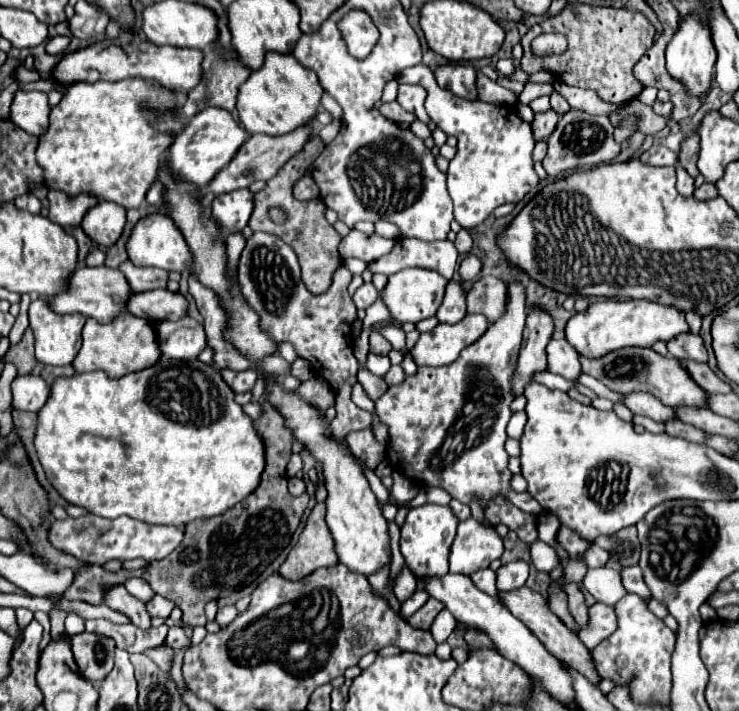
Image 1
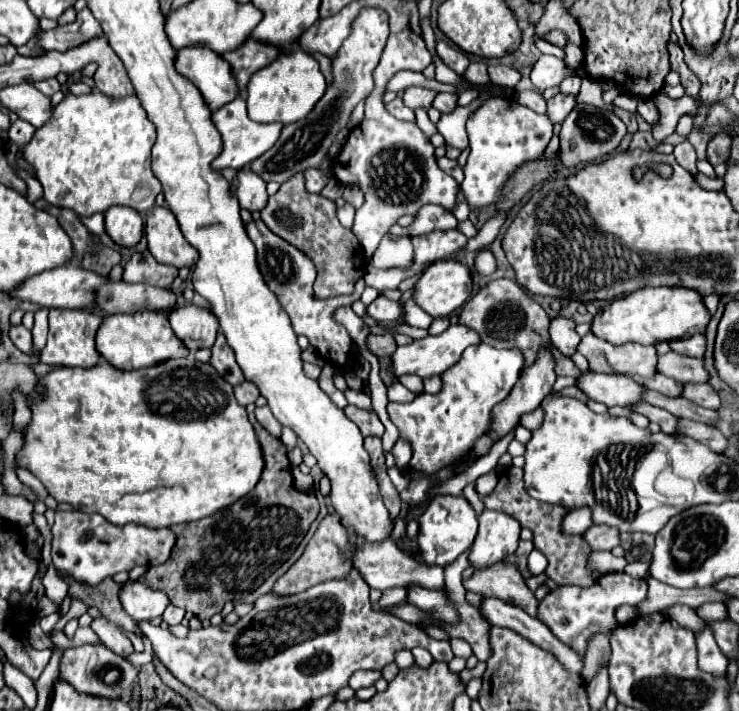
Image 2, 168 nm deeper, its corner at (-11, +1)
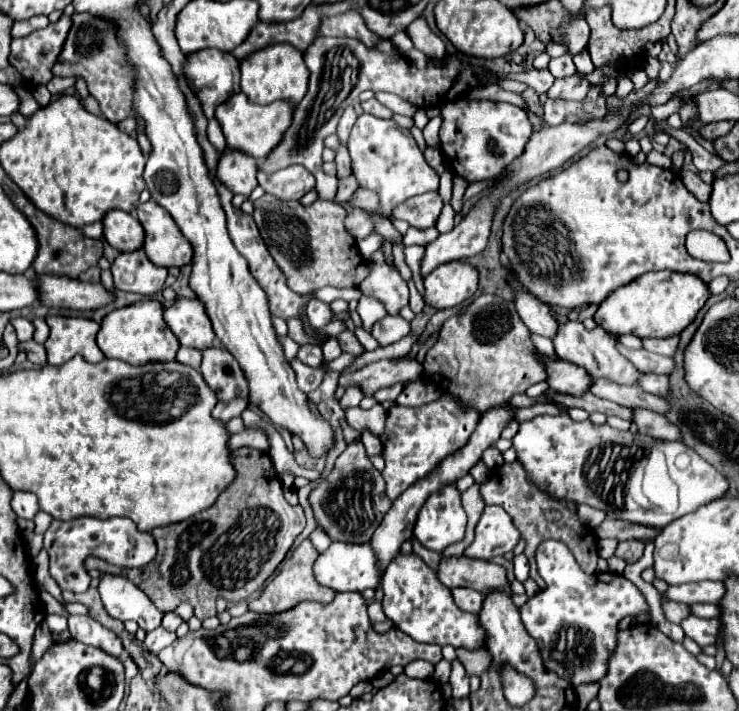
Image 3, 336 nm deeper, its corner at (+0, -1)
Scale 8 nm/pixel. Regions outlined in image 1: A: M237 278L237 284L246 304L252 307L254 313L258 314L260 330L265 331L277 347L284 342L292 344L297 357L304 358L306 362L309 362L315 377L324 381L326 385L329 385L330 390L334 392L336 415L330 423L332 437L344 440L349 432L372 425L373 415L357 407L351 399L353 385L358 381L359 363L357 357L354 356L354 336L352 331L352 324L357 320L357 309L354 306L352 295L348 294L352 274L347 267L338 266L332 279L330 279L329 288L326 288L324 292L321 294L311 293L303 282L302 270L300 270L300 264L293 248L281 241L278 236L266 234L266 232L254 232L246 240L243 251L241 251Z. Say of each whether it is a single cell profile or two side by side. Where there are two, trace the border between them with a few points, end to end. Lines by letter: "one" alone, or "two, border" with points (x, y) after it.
A: one

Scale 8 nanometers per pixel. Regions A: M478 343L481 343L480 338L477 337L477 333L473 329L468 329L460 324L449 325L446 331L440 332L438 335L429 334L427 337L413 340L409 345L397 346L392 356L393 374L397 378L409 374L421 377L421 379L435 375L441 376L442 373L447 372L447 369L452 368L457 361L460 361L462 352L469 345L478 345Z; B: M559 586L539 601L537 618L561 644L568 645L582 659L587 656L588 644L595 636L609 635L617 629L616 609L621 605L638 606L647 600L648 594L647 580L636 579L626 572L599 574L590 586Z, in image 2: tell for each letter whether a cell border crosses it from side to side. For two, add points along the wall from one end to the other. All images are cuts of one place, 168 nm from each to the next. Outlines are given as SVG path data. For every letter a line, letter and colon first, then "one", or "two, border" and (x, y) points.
A: one
B: one

